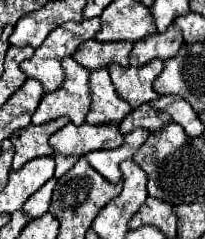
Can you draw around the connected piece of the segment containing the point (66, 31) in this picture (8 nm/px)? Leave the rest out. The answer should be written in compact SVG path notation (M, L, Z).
M100 18L82 20L82 22L66 22L56 28L40 48L36 48L34 56L22 64L22 70L28 78L36 78L42 82L44 92L54 92L62 80L62 58L70 56L76 46L94 38L100 32Z

